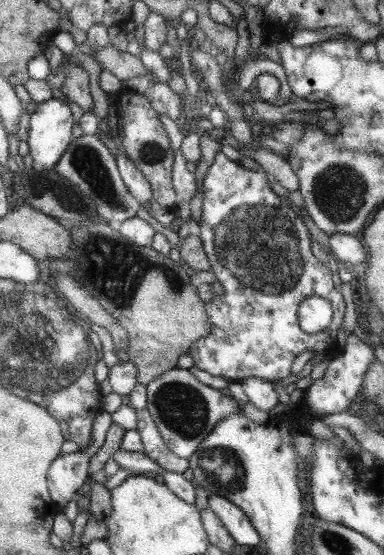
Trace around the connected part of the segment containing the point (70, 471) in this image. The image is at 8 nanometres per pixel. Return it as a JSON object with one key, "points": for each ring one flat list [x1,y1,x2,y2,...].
{"points":[[106,411,96,416,96,427,92,427,92,439,88,447,70,454,64,454,51,465,50,487,52,499,62,510,72,499,76,499,86,487,90,459,100,450,105,442,107,432,112,425,112,414]]}

